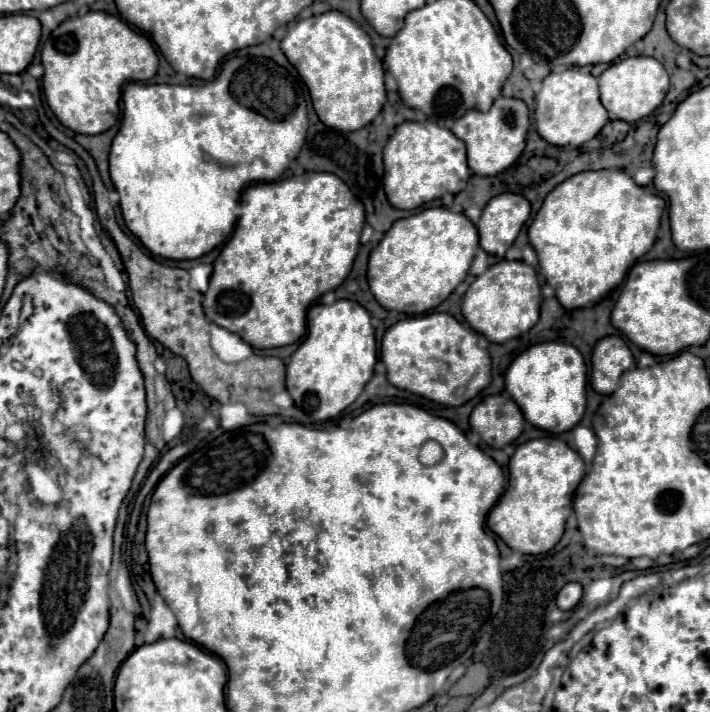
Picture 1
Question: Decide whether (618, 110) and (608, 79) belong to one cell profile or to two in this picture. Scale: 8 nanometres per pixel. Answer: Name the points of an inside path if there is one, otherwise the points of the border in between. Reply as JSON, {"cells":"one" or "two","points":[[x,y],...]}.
{"cells":"one","points":[[617,106]]}

